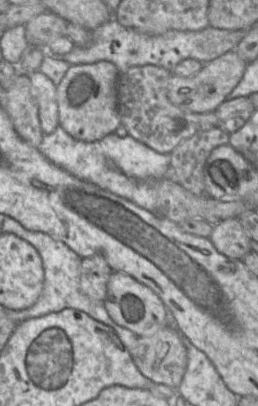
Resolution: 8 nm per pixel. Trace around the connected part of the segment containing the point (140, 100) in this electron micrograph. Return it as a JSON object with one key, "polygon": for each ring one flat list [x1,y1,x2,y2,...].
{"polygon":[[143,65,134,66,124,72,120,72,117,80,117,102,120,122,126,127,128,135,162,154,170,154,185,139,218,125,215,111,193,113,181,109,170,102,167,96,167,84,171,75,172,72,163,67]]}

